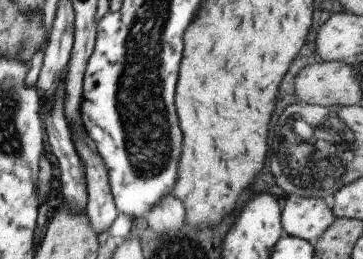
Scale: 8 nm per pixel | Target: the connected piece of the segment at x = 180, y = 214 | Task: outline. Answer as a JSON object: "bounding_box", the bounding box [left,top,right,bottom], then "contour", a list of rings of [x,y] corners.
{"bounding_box":[146,193,186,232],"contour":[[[168,193],[155,208],[150,210],[146,219],[156,232],[177,231],[186,220],[186,206],[176,198],[176,195]]]}

